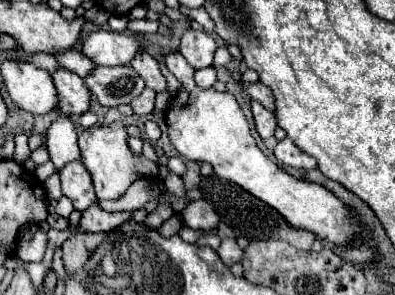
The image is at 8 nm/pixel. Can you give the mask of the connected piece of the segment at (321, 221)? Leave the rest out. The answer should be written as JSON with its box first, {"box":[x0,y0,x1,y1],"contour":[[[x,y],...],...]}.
{"box":[165,52,361,248],"contour":[[[179,52],[169,54],[165,64],[183,84],[181,92],[173,96],[165,114],[169,140],[181,156],[197,162],[209,162],[219,178],[239,184],[249,194],[275,208],[295,230],[309,230],[319,240],[327,240],[339,248],[357,246],[355,238],[361,238],[359,218],[351,214],[349,206],[345,206],[327,188],[307,180],[297,180],[291,174],[287,174],[281,166],[277,166],[273,160],[269,160],[255,144],[245,114],[239,108],[233,94],[219,94],[213,88],[197,88],[193,82],[195,70]]]}

